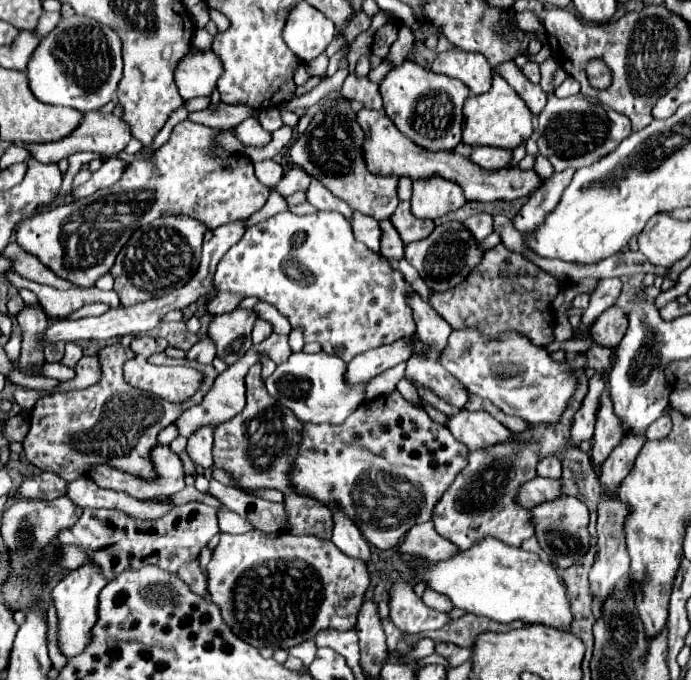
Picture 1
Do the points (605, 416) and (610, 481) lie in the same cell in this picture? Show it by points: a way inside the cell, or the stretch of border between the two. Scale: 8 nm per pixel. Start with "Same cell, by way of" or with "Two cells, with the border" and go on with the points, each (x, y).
Two cells, with the border (601, 465), (606, 461), (606, 458), (610, 456), (612, 450), (616, 448), (617, 443), (620, 443), (620, 440), (622, 439), (622, 436), (625, 433)

